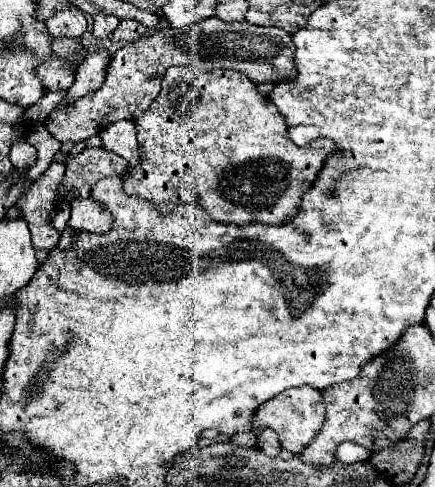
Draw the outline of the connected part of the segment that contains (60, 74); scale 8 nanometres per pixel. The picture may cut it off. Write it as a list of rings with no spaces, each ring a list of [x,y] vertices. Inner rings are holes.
[[[49,59],[37,67],[37,79],[41,79],[45,91],[65,91],[75,81],[75,75],[69,71],[67,63]]]

